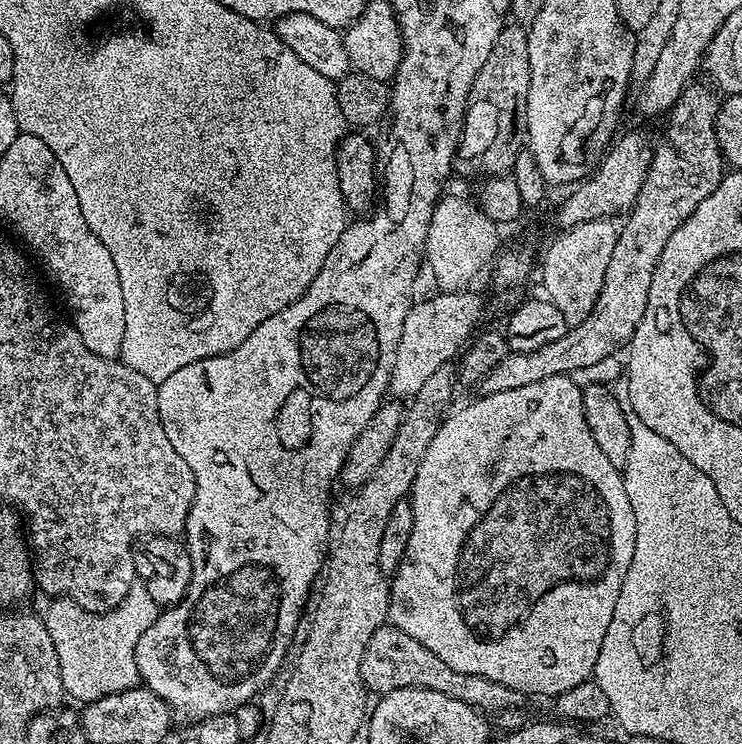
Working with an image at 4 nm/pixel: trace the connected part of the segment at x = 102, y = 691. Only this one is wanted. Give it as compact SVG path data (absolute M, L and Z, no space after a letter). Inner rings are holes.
M133 584L124 601L110 612L88 612L67 598L56 598L51 603L48 613L43 613L42 619L50 638L54 638L54 650L58 650L58 662L62 666L64 691L71 699L73 696L79 702L87 702L102 698L106 694L137 687L140 675L136 665L136 643L158 615L158 605L154 598L150 598L150 594L146 594L143 584Z

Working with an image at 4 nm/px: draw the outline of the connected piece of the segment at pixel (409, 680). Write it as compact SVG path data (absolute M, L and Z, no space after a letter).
M391 626L379 628L370 638L362 658L362 678L365 688L372 694L403 688L425 688L446 694L446 698L458 698L458 702L466 702L466 706L485 714L504 712L524 700L523 693L510 690L482 674L462 674L462 670L446 666L446 662L442 662L434 650L426 650L422 642L414 642L410 634Z

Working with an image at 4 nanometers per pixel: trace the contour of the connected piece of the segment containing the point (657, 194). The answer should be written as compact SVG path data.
M707 83L704 84L689 84L667 113L664 141L655 145L642 190L638 190L638 198L627 217L629 220L617 231L614 250L606 266L606 278L602 282L602 294L598 294L594 310L586 314L583 322L571 325L558 342L549 342L547 346L529 352L509 351L508 356L478 383L480 396L518 390L518 386L531 386L533 382L542 382L542 378L577 374L583 368L592 368L610 359L631 341L642 322L642 314L646 314L650 278L654 278L658 258L662 258L670 234L674 234L674 230L678 230L678 226L682 226L682 222L718 190L726 175L726 161L716 137L716 119L722 100Z

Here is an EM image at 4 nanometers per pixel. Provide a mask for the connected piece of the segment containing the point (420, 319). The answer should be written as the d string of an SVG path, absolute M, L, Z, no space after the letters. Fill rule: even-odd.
M441 291L440 296L432 296L429 300L417 299L413 303L406 314L406 322L402 322L402 338L394 358L392 381L388 384L388 391L393 397L416 396L430 374L434 374L438 366L455 361L473 333L480 328L478 326L483 322L488 308L478 293L470 291Z

